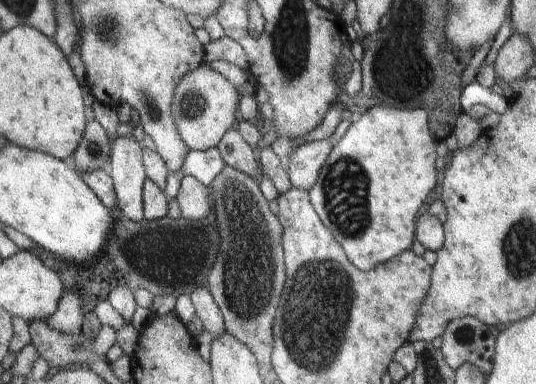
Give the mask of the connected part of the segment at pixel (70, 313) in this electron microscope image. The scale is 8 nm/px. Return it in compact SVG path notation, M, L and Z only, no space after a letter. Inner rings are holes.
M67 290L60 299L58 310L46 322L59 331L79 333L85 322L82 296L75 290Z

